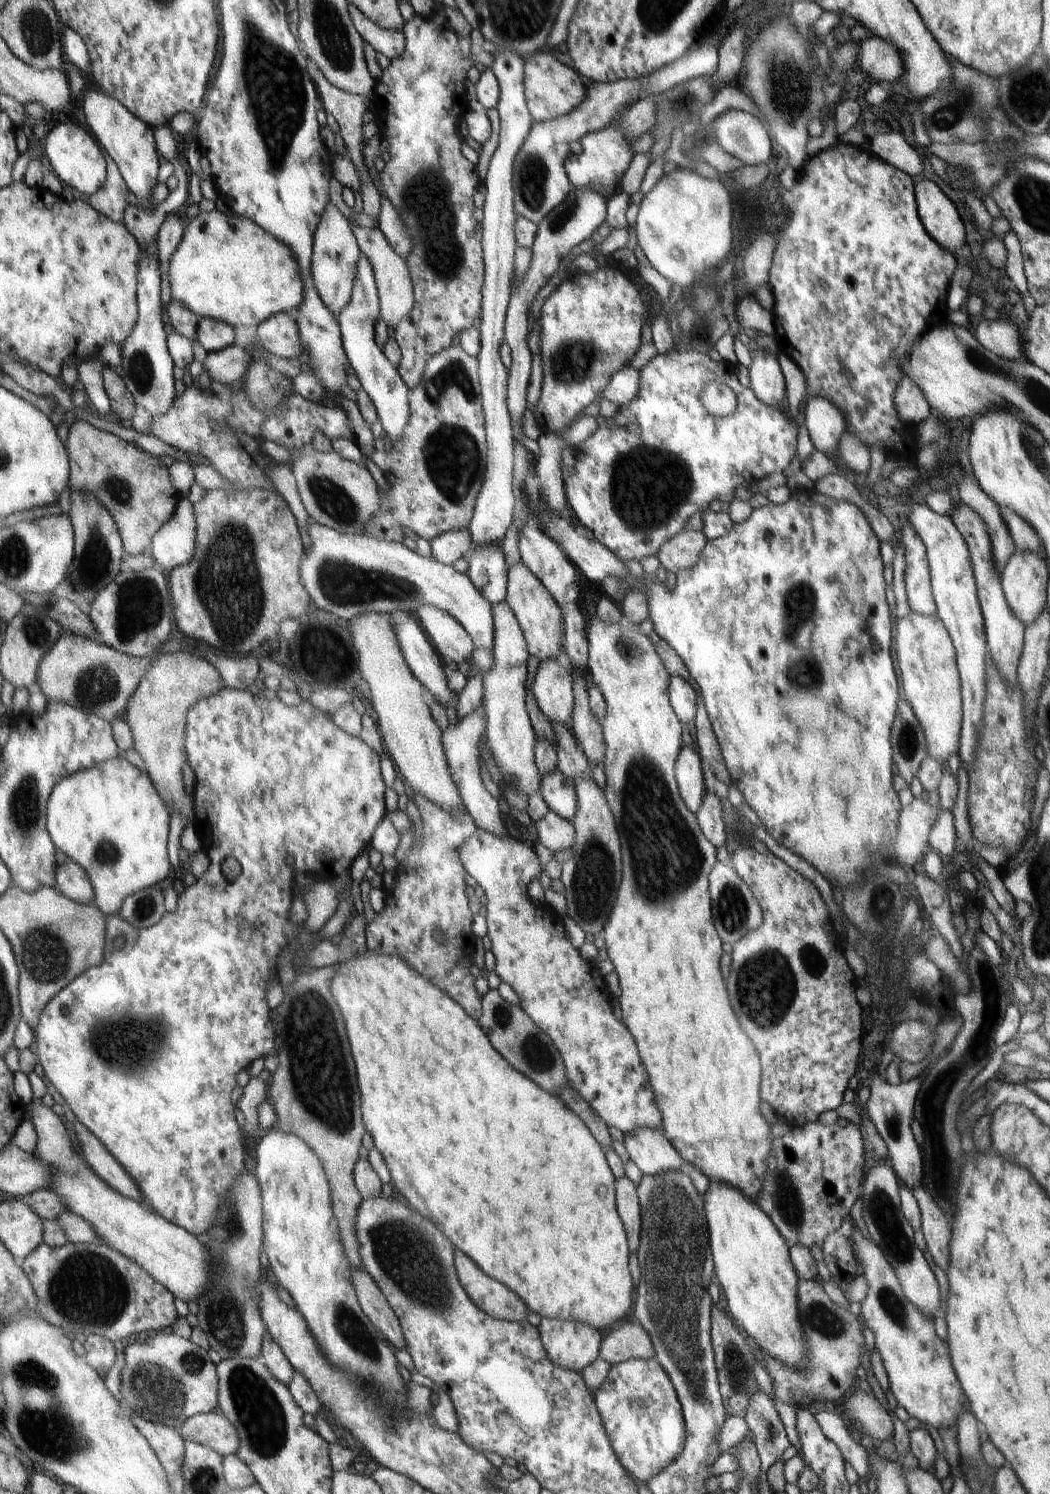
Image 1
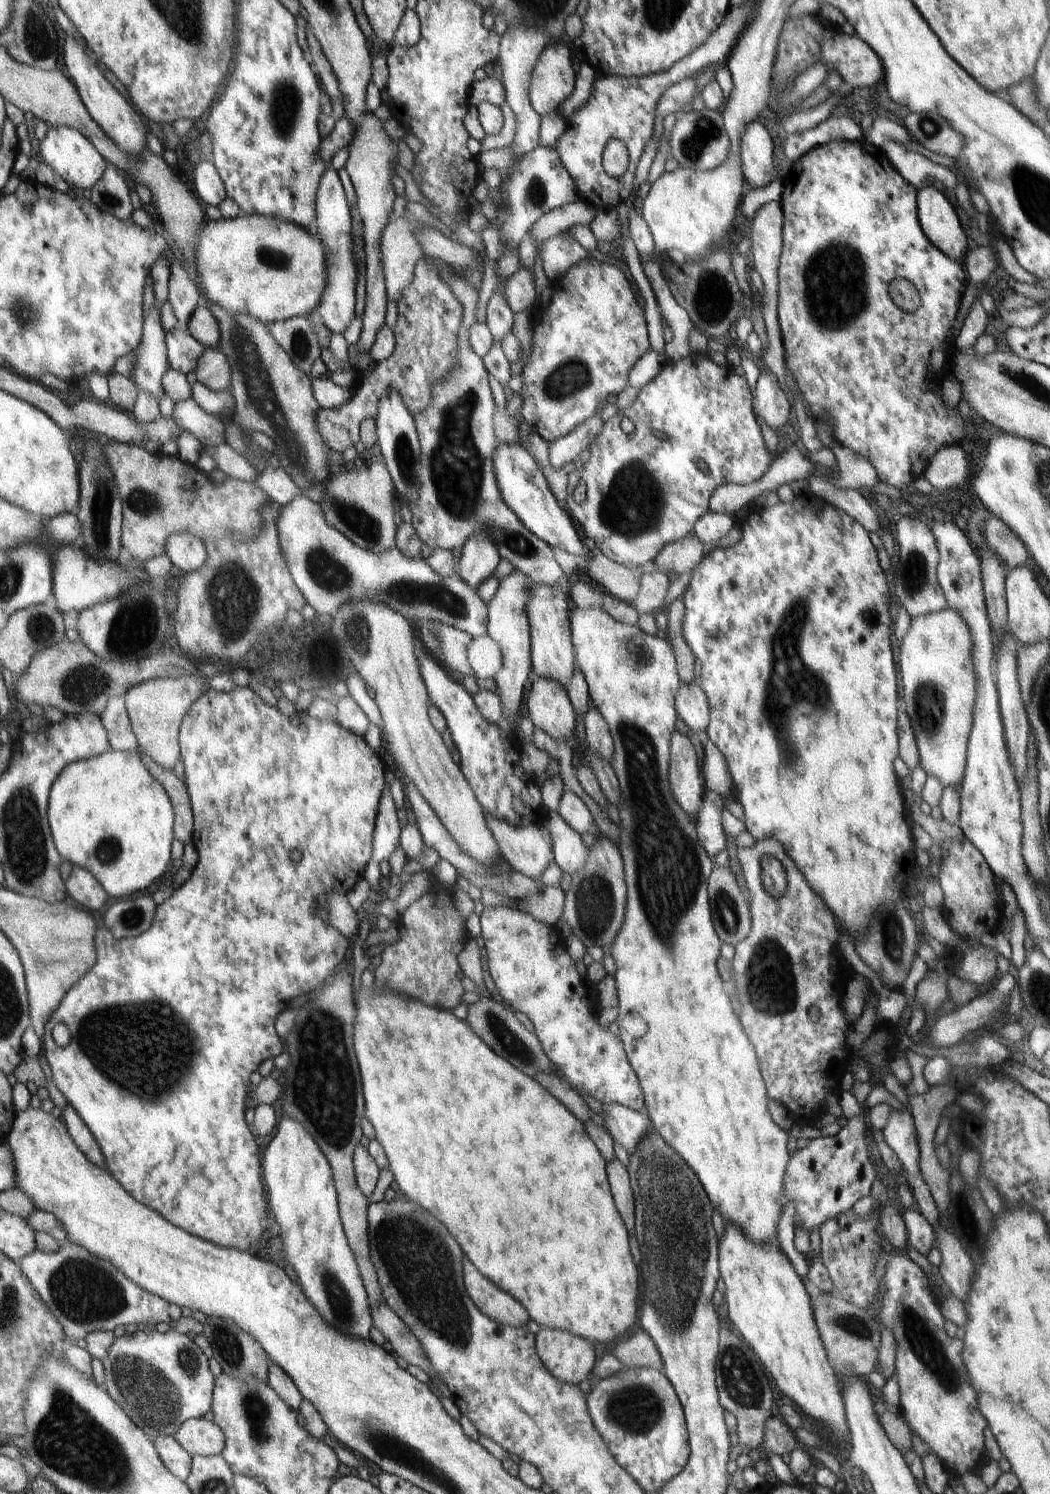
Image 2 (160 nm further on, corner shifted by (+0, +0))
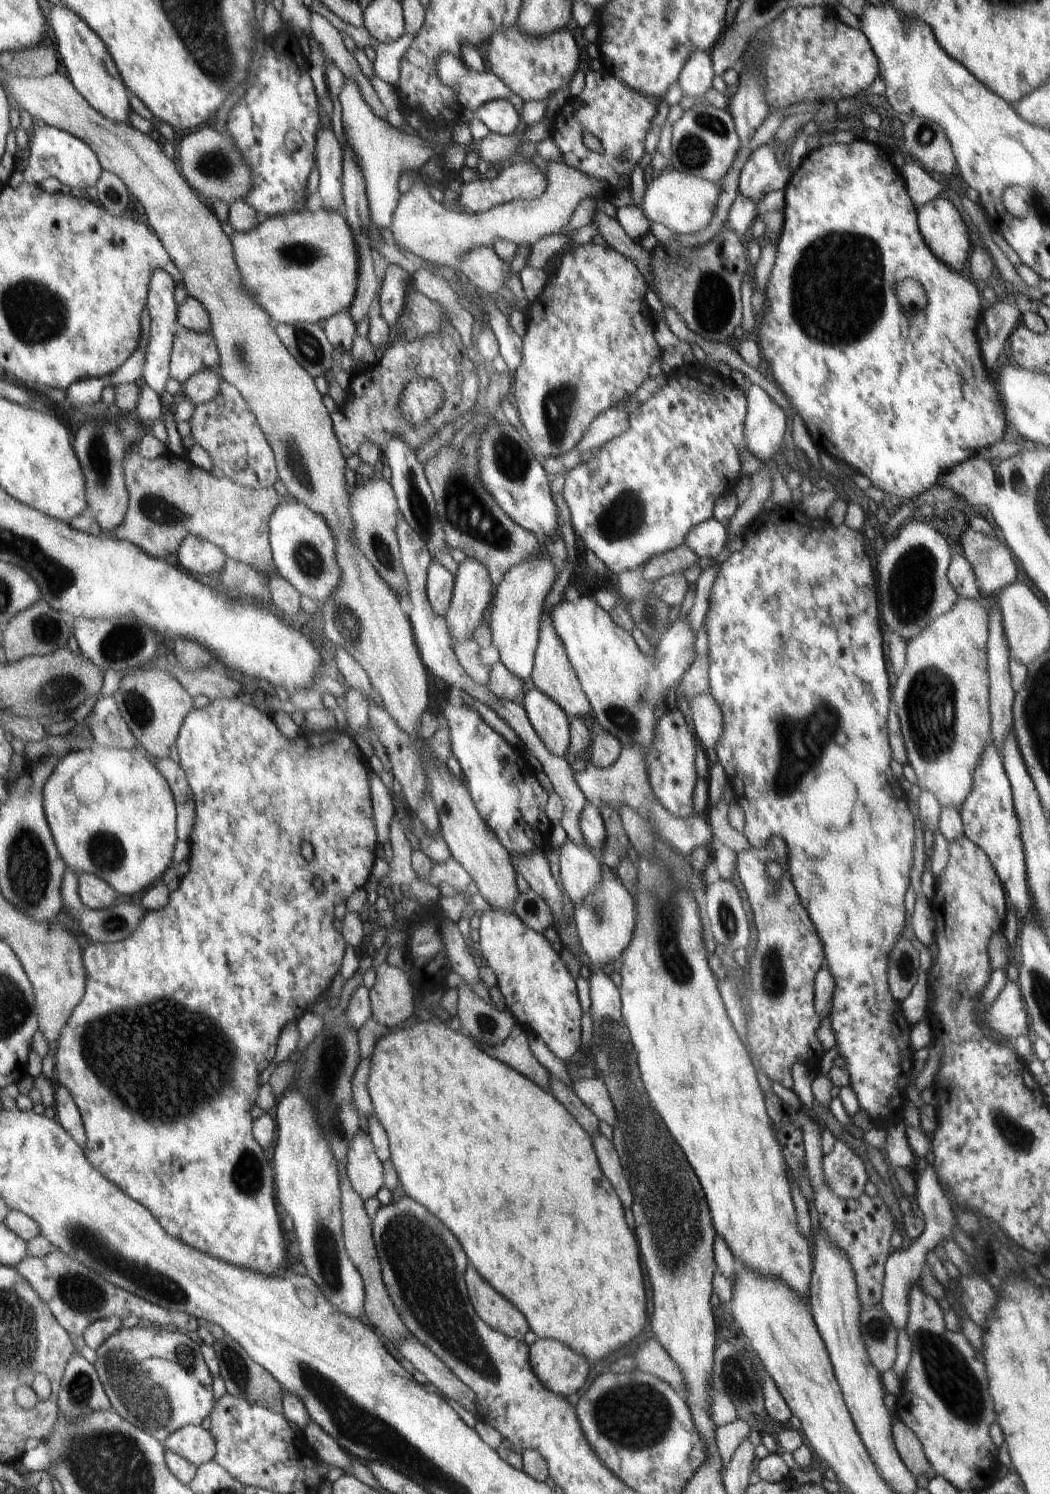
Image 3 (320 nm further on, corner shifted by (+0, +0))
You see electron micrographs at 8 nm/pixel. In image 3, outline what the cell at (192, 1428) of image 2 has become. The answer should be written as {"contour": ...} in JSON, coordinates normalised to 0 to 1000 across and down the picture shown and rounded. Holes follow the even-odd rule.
{"contour":[[[177,954],[170,956],[159,961],[155,968],[187,981],[202,978],[205,974],[205,964],[191,954]]]}

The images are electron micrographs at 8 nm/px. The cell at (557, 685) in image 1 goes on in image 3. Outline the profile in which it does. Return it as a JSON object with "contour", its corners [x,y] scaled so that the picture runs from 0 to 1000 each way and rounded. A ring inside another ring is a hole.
{"contour":[[[510,460],[499,466],[499,475],[507,487],[524,505],[537,507],[543,498],[542,479]]]}

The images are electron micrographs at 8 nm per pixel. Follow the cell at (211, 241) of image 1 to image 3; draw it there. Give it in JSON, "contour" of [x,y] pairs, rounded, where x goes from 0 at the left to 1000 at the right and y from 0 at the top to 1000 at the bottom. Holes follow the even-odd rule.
{"contour":[[[309,139],[300,142],[296,142],[291,140],[281,143],[270,143],[269,144],[255,145],[254,147],[251,147],[251,149],[245,151],[245,154],[242,153],[241,155],[233,156],[224,155],[222,158],[219,158],[219,159],[233,195],[236,195],[248,203],[248,205],[253,207],[261,216],[270,217],[304,216],[306,214],[310,214],[324,208],[332,207],[332,205],[337,201],[337,197],[339,197],[340,193],[342,171],[334,153],[331,151],[331,149],[327,144],[323,144],[321,142],[313,141]]]}

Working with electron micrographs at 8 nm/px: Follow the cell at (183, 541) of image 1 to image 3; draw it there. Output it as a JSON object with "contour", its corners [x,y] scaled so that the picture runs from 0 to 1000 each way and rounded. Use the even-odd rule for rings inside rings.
{"contour":[[[179,358],[170,366],[169,374],[179,382],[189,384],[209,384],[216,371],[205,364],[188,359]]]}

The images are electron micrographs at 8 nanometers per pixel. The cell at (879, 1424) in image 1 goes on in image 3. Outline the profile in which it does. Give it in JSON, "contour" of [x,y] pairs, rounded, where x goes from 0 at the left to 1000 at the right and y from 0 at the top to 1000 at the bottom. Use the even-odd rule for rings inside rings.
{"contour":[[[857,950],[850,952],[849,956],[854,973],[871,989],[890,987],[887,980],[882,976],[879,968],[872,960]]]}

